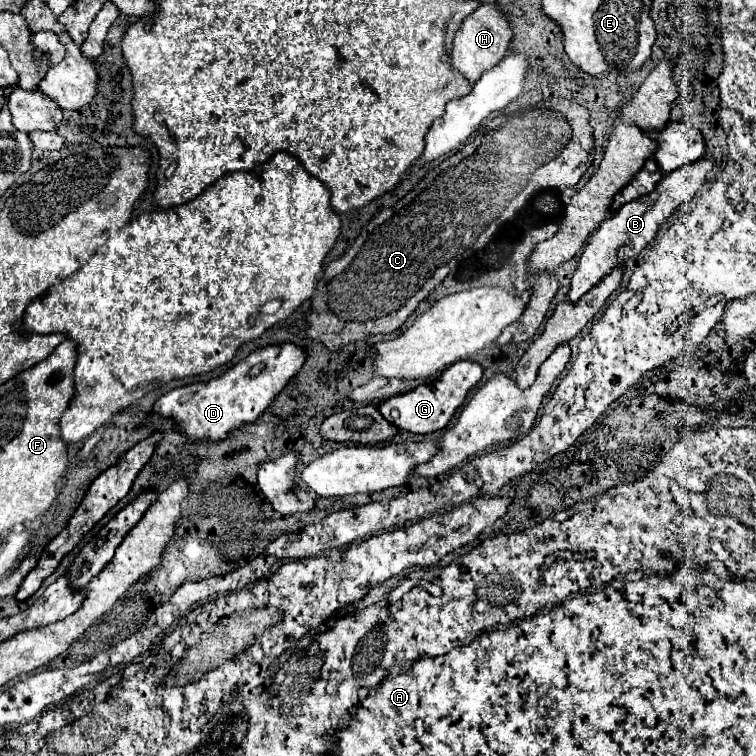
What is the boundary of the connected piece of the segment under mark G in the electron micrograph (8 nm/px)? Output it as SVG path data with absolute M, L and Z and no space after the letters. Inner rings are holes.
M460 360L452 366L448 366L432 384L422 384L422 386L416 386L414 390L406 392L406 394L392 396L392 398L380 402L378 410L398 430L406 430L406 432L414 432L414 434L430 434L430 432L442 430L452 420L456 408L464 402L466 394L470 392L472 386L478 384L480 378L482 378L482 366L480 364L470 362L470 360ZM392 408L396 408L400 412L400 416L396 420L390 416Z

